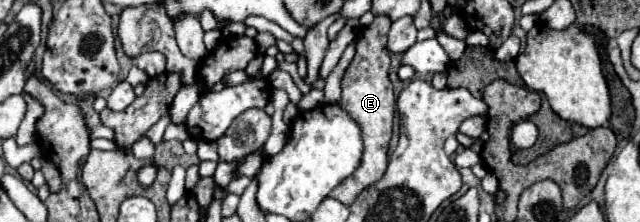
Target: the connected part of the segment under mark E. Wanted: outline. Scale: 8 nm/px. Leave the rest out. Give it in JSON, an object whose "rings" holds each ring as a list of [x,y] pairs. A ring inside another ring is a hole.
{"rings":[[[376,16],[374,22],[362,30],[360,38],[356,40],[356,56],[342,78],[342,98],[338,104],[360,126],[362,142],[364,142],[360,166],[354,170],[352,176],[348,176],[342,184],[338,184],[334,192],[330,192],[330,198],[346,206],[350,206],[366,186],[380,180],[388,164],[388,142],[392,136],[392,118],[394,118],[394,108],[396,108],[392,84],[388,80],[390,54],[386,48],[386,36],[388,36],[390,24],[392,22],[388,16]]]}

